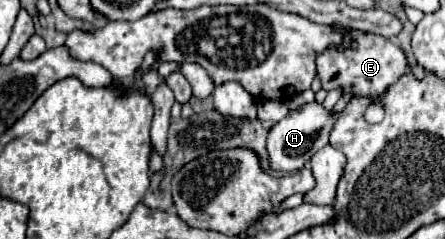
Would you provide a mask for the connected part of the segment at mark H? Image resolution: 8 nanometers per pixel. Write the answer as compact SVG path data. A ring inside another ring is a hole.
M317 102L305 104L297 110L291 110L283 120L279 120L267 136L267 154L269 154L269 166L277 172L293 172L301 170L303 164L323 146L329 144L329 132L335 124L335 114L331 110L323 108Z

